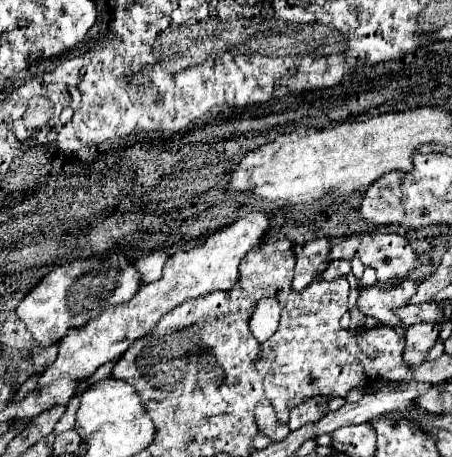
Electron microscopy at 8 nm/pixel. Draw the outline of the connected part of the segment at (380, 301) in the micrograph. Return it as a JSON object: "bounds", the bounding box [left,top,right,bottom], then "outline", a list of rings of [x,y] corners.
{"bounds":[357,280,417,330],"outline":[[[403,280],[389,290],[371,286],[371,288],[361,290],[357,306],[361,308],[363,314],[373,316],[379,322],[383,322],[395,330],[401,330],[401,328],[405,328],[405,324],[395,314],[395,310],[401,306],[407,306],[415,292],[417,292],[417,284],[413,280]]]}

